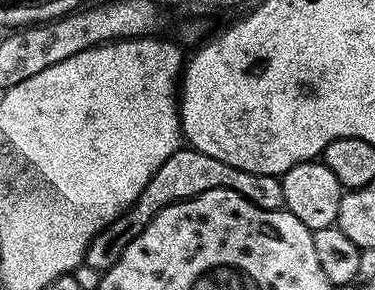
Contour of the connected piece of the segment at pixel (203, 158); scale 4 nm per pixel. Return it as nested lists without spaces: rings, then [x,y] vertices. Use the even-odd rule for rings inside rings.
[[[181,148],[150,176],[146,188],[134,200],[130,209],[125,210],[106,227],[105,230],[99,230],[90,240],[86,248],[86,256],[83,265],[94,268],[101,272],[109,270],[114,264],[118,264],[118,256],[126,252],[126,244],[134,240],[166,208],[175,202],[190,200],[202,192],[210,192],[214,188],[226,188],[242,195],[246,200],[258,204],[258,208],[263,210],[283,210],[284,197],[282,196],[282,184],[280,178],[274,174],[255,174],[246,172],[242,168],[234,168],[230,164],[222,164],[222,160],[214,160],[214,156],[206,156],[206,152],[198,152],[191,148]]]

